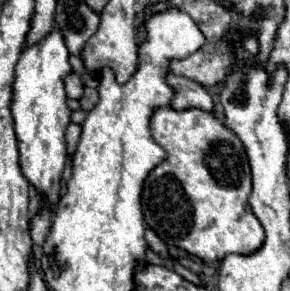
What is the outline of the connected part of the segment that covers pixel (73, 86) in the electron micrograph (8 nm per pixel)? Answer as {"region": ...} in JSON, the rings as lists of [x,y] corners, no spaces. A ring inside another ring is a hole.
{"region":[[[71,72],[71,76],[67,76],[65,80],[65,88],[67,88],[67,96],[79,100],[83,96],[83,82],[79,78],[77,72]]]}

